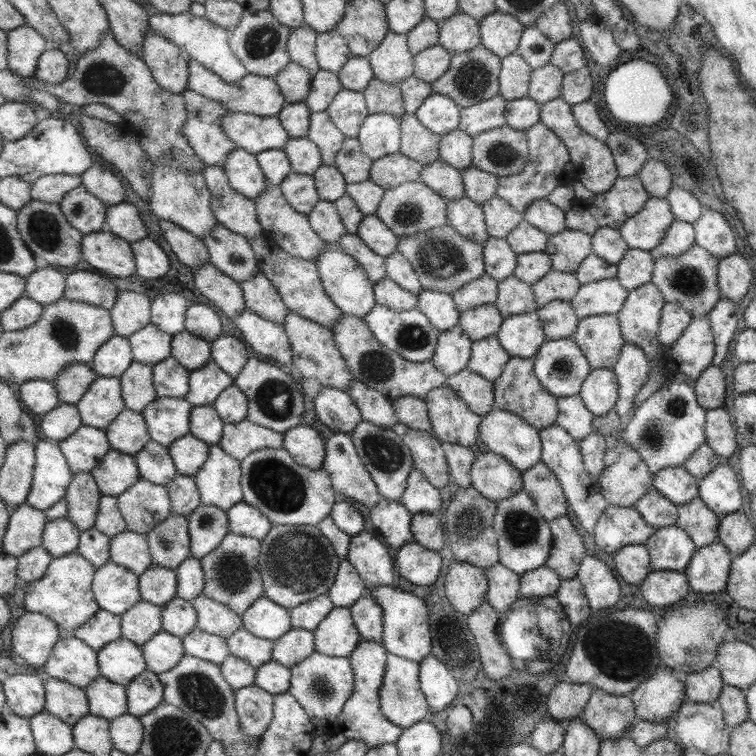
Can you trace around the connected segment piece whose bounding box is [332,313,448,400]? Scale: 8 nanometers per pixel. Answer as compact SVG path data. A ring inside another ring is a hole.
M343 314L332 331L335 344L338 344L338 350L350 366L354 379L362 381L391 400L406 395L425 400L435 388L440 388L448 382L448 377L435 367L433 362L411 363L397 352L381 345L367 326L367 322L359 316Z

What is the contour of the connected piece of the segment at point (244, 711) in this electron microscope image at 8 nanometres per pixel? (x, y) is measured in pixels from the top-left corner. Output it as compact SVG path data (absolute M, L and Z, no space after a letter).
M257 684L236 691L236 709L246 736L261 739L266 734L274 720L275 697Z

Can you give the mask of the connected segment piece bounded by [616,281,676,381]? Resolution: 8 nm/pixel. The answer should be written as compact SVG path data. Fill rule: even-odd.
M649 281L628 291L626 299L622 304L622 310L617 313L616 316L618 318L618 326L622 332L624 343L633 344L635 347L639 347L639 349L645 353L650 369L651 366L660 364L660 373L663 374L666 381L669 381L676 372L676 364L667 357L664 357L666 347L659 344L657 341L659 314L661 313L663 303L664 300L657 290L657 287Z

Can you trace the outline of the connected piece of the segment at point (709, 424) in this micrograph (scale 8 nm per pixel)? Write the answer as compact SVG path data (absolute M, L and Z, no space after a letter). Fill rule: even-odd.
M725 408L705 409L704 437L705 444L722 461L725 461L737 450L735 441L736 430L729 421L729 414Z

